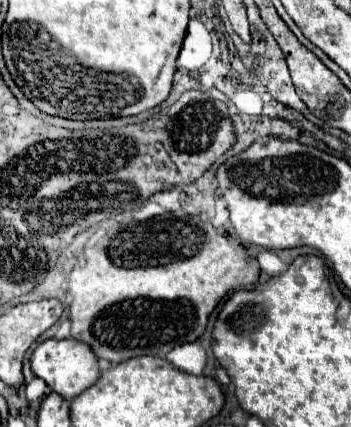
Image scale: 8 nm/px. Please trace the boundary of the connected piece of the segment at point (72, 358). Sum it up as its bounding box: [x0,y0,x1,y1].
[30,338,100,400]

